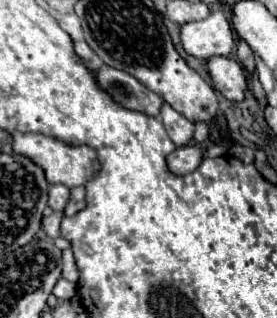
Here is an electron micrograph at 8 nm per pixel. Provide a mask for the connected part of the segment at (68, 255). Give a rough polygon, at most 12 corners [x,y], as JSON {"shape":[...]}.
{"shape":[[70,249],[64,251],[62,277],[76,283],[78,273],[76,259]]}

